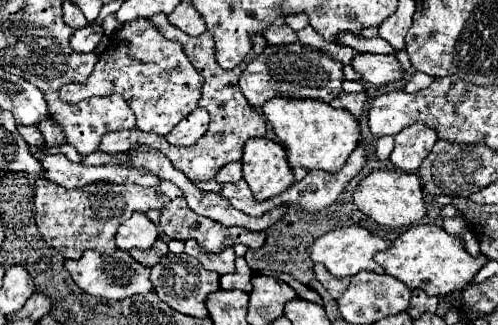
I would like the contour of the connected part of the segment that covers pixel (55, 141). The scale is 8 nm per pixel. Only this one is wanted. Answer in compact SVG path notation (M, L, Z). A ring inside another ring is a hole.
M45 119L45 121L41 121L37 127L39 127L39 131L43 133L45 145L49 145L49 147L59 147L59 145L65 143L63 133L61 133L61 127L53 125L53 119Z

